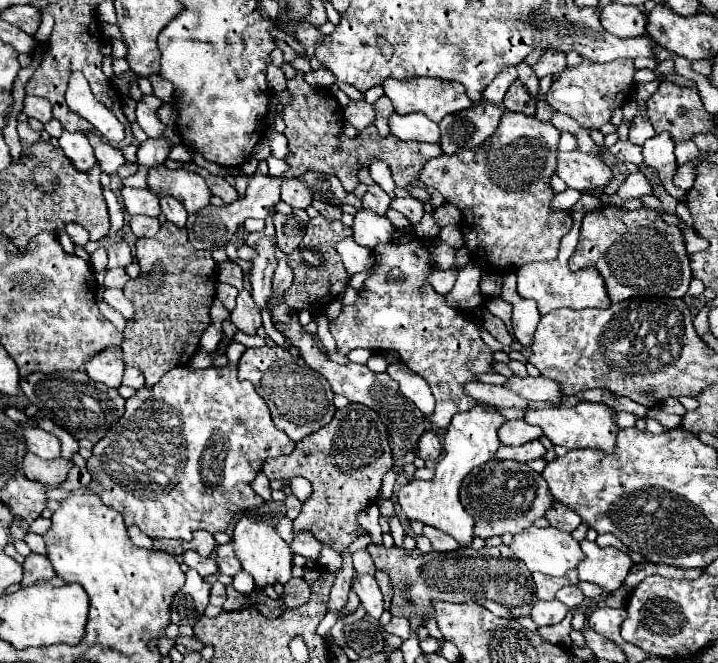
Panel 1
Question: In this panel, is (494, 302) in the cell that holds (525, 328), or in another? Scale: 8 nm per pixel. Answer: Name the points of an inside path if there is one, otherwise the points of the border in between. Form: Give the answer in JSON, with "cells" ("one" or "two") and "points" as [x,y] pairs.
{"cells":"two","points":[[501,297],[504,301],[510,303],[513,306],[513,316],[511,318],[511,322],[513,324],[514,335]]}

